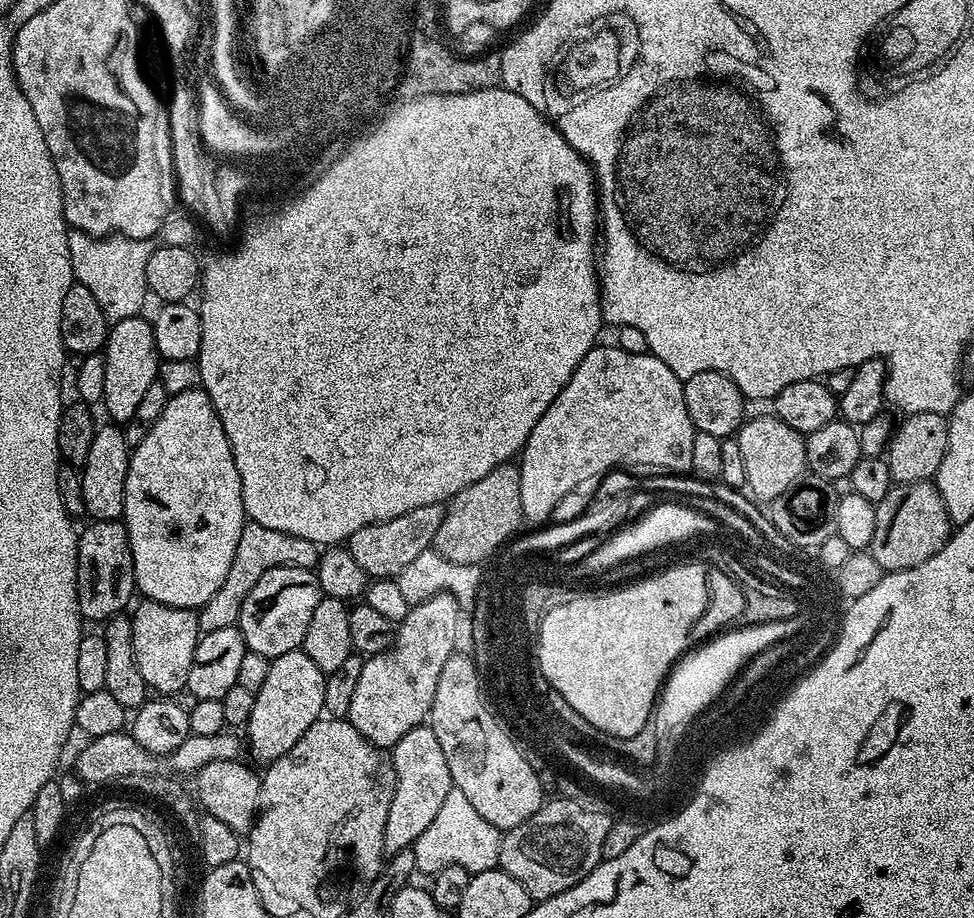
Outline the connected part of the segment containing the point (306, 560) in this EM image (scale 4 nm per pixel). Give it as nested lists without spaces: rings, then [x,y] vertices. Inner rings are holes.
[[[248,520],[242,534],[238,537],[238,550],[234,550],[234,562],[230,562],[230,571],[226,574],[226,582],[218,586],[214,598],[198,609],[201,633],[210,630],[222,630],[226,626],[237,626],[242,602],[246,602],[246,594],[254,590],[258,578],[275,568],[307,568],[315,569],[320,560],[321,549],[306,538],[298,538],[298,534],[286,534],[282,530],[270,530],[270,526],[262,526],[258,522]]]

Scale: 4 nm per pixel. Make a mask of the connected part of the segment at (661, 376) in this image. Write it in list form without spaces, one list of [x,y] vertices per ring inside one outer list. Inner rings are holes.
[[[597,346],[592,348],[586,354],[586,358],[582,358],[582,362],[578,362],[578,366],[574,370],[570,382],[566,382],[566,386],[562,386],[558,398],[554,398],[554,402],[550,402],[546,414],[542,414],[542,418],[538,418],[538,422],[534,422],[534,430],[530,430],[530,438],[524,443],[524,451],[521,452],[518,457],[520,485],[522,486],[522,514],[524,515],[524,520],[527,521],[527,523],[532,523],[532,526],[547,525],[549,521],[553,519],[552,511],[554,511],[579,484],[584,484],[587,480],[592,479],[592,481],[595,481],[597,478],[604,476],[605,473],[609,473],[613,470],[652,468],[648,470],[659,470],[664,474],[684,474],[692,467],[694,434],[697,431],[692,424],[690,414],[686,410],[684,381],[677,378],[674,374],[674,370],[670,370],[670,366],[666,366],[666,362],[662,362],[659,358],[648,352],[630,354],[626,350],[622,350],[619,346],[611,347],[612,348],[603,348],[603,346]]]

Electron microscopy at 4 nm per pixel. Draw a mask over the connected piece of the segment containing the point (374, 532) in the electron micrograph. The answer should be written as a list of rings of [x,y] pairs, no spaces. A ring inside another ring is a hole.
[[[430,503],[408,510],[397,518],[383,520],[380,523],[367,524],[356,530],[346,542],[346,547],[354,562],[373,579],[391,579],[400,574],[406,566],[414,562],[422,552],[429,551],[435,543],[438,527],[442,526],[446,506]]]

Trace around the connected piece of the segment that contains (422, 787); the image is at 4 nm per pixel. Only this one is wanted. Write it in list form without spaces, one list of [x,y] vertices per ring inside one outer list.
[[[421,726],[410,730],[410,734],[402,734],[400,741],[391,748],[390,755],[396,771],[396,789],[386,814],[384,851],[388,854],[401,852],[415,844],[422,830],[434,822],[438,810],[442,810],[442,801],[452,789],[446,754],[430,726]]]

